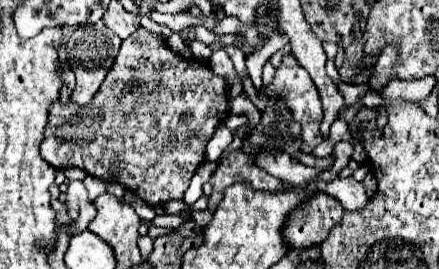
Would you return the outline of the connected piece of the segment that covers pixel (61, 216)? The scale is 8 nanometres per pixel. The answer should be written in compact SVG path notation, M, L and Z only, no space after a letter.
M52 199L50 201L54 213L56 213L56 223L70 223L70 217L68 217L68 211L66 211L66 205L58 199Z

